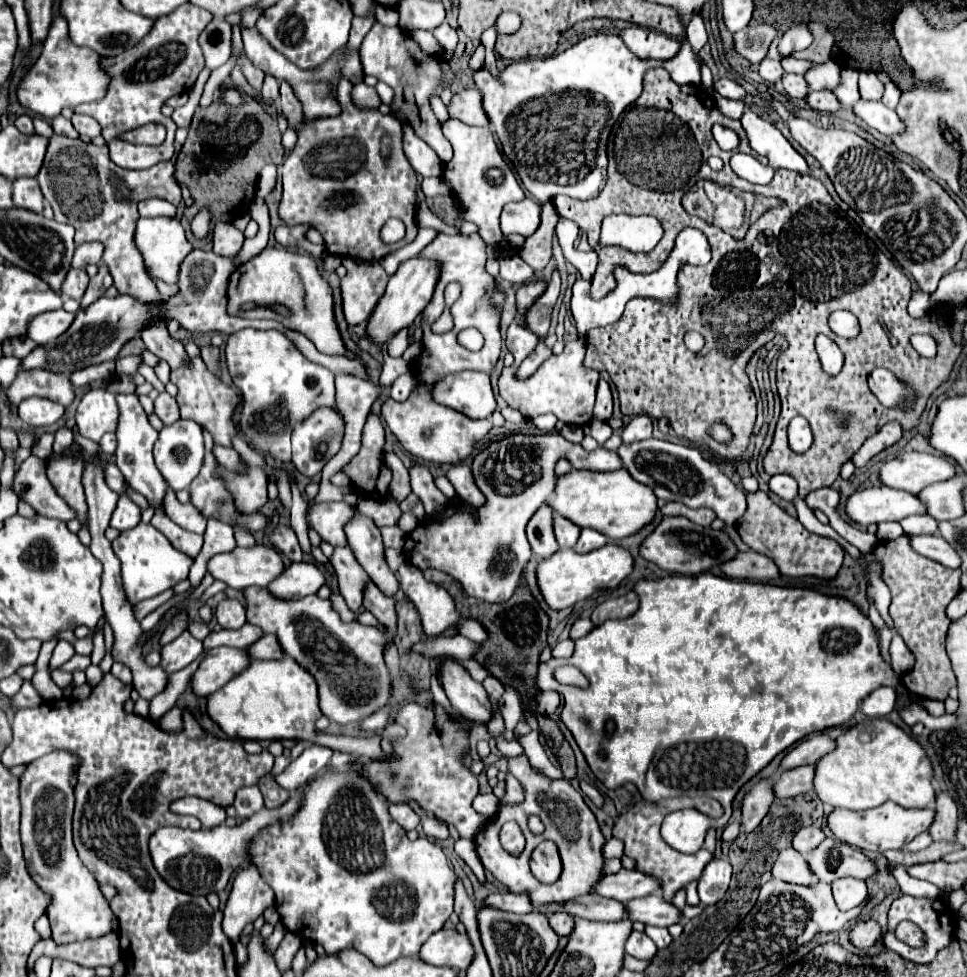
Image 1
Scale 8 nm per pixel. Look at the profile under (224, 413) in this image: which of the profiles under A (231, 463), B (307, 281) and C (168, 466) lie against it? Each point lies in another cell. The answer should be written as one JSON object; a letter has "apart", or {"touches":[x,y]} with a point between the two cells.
{"A":{"touches":[223,446]},"B":"apart","C":{"touches":[194,422]}}

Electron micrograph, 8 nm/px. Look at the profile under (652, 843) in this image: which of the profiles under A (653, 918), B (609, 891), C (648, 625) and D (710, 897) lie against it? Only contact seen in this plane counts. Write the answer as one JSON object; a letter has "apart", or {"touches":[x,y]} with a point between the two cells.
{"A":{"touches":[664,898]},"B":{"touches":[650,876]},"C":{"touches":[675,848]},"D":{"touches":[704,867]}}

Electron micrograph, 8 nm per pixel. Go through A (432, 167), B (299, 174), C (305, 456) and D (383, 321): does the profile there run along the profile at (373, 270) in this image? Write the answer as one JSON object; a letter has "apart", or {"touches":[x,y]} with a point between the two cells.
{"A":"apart","B":{"touches":[360,259]},"C":"apart","D":{"touches":[378,299]}}

